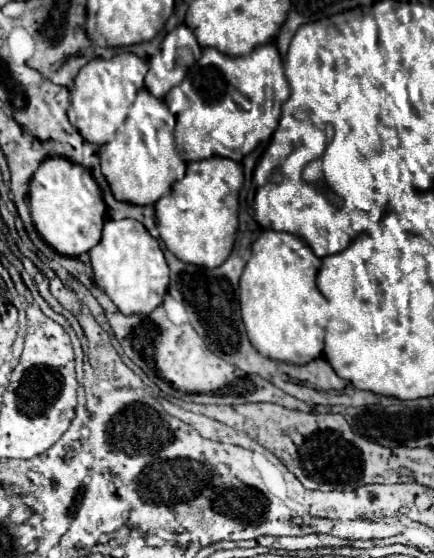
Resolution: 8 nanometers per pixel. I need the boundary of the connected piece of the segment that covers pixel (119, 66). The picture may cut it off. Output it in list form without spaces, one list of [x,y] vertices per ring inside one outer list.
[[[120,53],[112,59],[90,61],[78,71],[74,79],[74,91],[71,91],[70,109],[67,112],[70,123],[90,143],[104,145],[112,141],[116,129],[124,123],[136,93],[142,89],[146,73],[148,63],[132,53]]]

